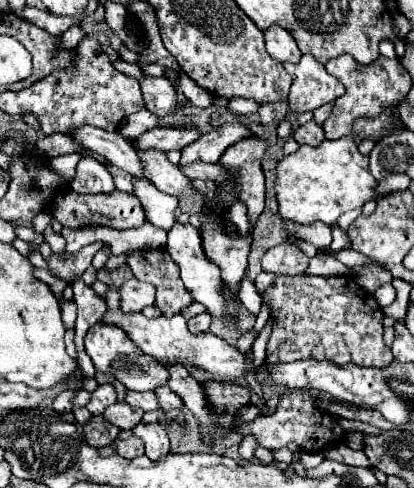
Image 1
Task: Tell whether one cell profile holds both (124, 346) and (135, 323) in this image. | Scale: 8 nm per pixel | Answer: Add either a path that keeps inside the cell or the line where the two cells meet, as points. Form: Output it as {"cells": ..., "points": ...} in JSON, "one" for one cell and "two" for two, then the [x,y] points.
{"cells":"two","points":[[102,322],[118,325],[129,335],[134,344],[139,345],[143,353],[147,353],[147,355],[158,359],[162,363]]}

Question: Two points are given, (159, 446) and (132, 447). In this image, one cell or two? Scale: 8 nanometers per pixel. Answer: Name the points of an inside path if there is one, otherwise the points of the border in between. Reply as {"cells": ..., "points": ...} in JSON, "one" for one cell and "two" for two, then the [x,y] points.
{"cells":"two","points":[[134,434],[137,437],[140,437],[140,440],[142,440],[142,442],[145,442],[144,454]]}

